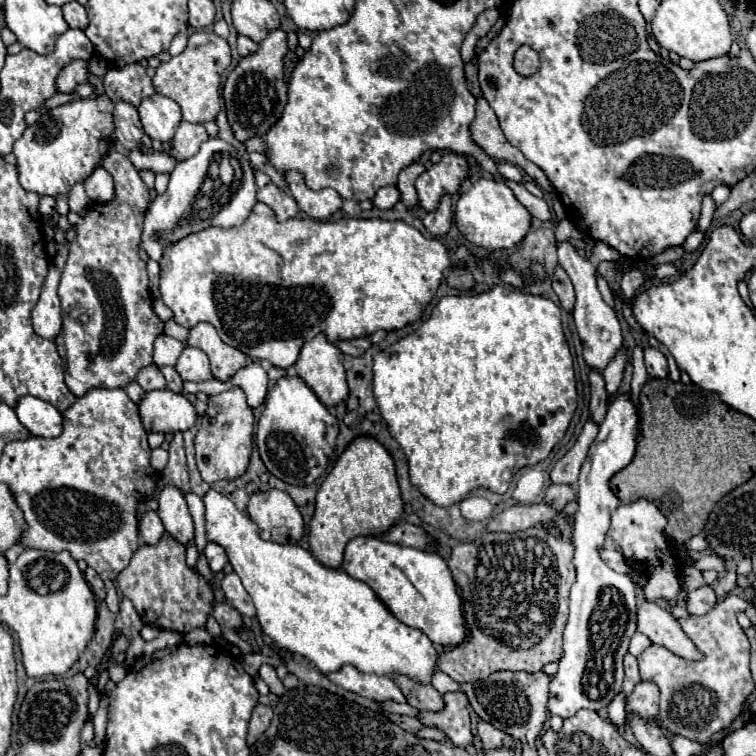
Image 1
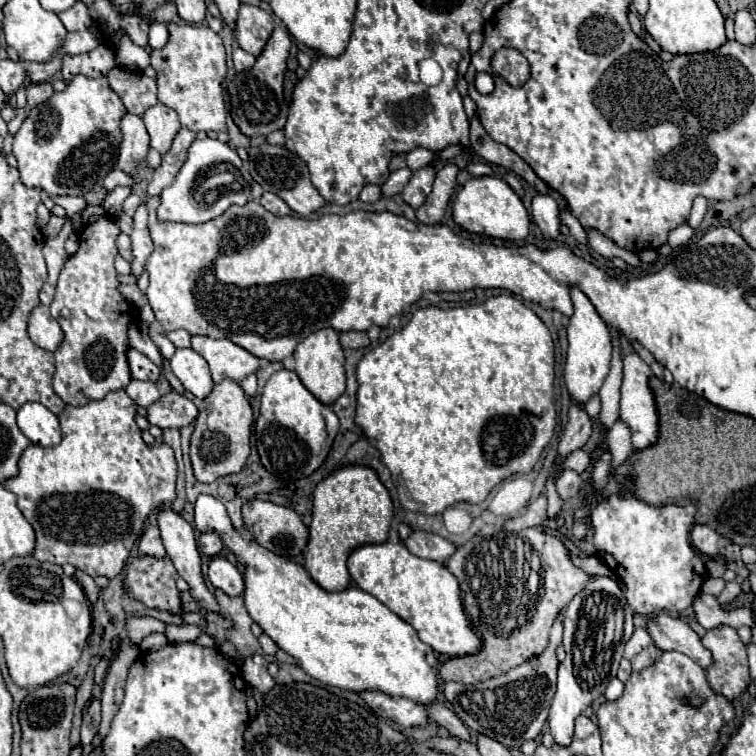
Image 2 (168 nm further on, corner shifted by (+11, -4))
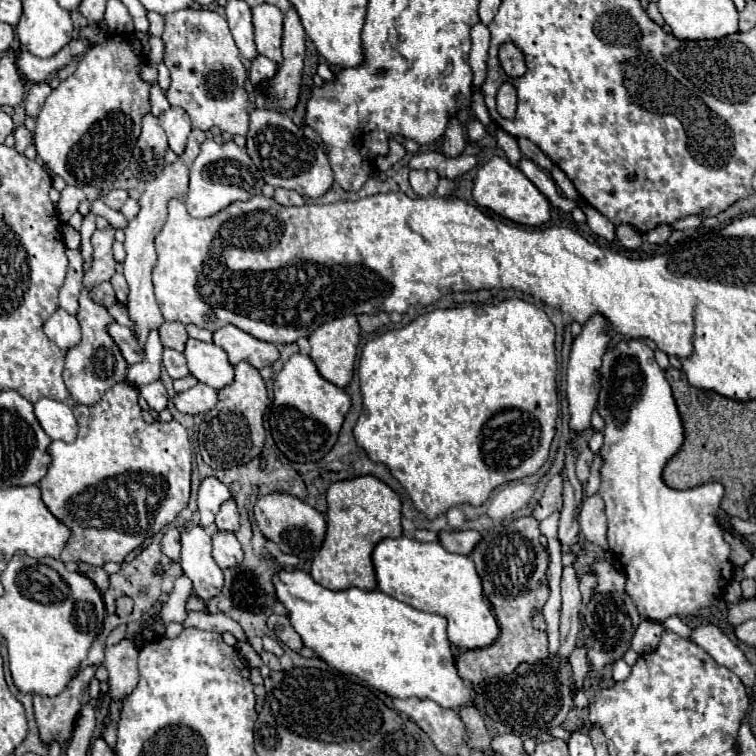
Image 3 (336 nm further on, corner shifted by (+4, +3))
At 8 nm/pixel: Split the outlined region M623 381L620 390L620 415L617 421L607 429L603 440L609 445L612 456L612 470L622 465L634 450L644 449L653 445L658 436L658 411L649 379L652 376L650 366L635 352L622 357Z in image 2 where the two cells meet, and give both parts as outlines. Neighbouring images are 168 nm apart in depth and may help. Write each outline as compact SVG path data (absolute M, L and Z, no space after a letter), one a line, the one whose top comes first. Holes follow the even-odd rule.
M635 352L625 355L622 359L623 381L620 390L619 418L631 428L634 450L644 449L657 441L659 432L658 411L656 411L654 396L648 383L652 373L650 366Z
M618 418L613 425L607 429L603 440L609 445L612 456L612 470L622 465L627 457L634 452L632 443L632 431L627 423Z

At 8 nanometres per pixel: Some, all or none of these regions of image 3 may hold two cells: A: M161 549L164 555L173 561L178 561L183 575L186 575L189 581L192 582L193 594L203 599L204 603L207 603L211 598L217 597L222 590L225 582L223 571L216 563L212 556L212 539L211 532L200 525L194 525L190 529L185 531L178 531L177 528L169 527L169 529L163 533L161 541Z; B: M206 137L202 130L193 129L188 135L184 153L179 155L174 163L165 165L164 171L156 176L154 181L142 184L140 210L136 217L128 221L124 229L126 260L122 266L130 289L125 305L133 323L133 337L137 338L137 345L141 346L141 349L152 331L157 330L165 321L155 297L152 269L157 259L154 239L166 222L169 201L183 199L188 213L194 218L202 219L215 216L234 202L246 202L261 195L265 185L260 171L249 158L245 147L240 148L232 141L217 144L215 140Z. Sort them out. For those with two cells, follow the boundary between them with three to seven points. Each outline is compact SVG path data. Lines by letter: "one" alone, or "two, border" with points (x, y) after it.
A: two, border (181, 532), (180, 547), (178, 561)
B: two, border (206, 138), (201, 143), (199, 152), (191, 163), (188, 174), (188, 187), (184, 199)

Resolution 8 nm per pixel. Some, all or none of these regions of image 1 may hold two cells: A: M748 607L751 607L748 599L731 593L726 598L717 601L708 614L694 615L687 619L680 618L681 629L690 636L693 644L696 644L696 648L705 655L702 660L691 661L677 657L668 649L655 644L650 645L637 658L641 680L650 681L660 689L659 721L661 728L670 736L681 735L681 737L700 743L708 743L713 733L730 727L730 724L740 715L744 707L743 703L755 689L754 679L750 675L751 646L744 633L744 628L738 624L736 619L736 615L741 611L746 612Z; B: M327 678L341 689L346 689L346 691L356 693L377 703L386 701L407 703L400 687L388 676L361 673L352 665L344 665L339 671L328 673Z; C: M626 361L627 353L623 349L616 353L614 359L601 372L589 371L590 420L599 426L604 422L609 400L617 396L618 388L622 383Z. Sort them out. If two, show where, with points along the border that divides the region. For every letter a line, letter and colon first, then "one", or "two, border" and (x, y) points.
A: one
B: one
C: two, border (601, 372), (604, 388), (609, 399)

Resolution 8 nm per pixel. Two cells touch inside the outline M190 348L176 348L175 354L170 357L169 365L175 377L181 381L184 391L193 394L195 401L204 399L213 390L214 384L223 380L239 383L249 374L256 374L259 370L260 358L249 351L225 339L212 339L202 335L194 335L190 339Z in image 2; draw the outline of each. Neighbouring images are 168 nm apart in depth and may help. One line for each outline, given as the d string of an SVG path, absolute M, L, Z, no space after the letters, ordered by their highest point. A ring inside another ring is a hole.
M194 335L190 342L190 349L207 361L214 384L223 380L239 383L247 375L256 374L260 368L260 358L231 341Z
M176 348L169 365L175 377L181 381L184 391L193 394L195 401L204 399L211 393L214 381L211 379L207 361L190 348Z

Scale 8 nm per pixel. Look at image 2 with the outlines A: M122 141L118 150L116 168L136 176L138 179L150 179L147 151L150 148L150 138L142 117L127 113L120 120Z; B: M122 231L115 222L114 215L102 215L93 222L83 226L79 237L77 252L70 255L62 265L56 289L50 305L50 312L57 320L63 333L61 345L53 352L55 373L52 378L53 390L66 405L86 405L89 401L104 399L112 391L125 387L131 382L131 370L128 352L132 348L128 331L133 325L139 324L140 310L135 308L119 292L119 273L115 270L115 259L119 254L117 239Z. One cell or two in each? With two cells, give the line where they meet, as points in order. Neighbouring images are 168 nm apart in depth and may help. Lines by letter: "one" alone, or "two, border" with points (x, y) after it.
A: one
B: one

